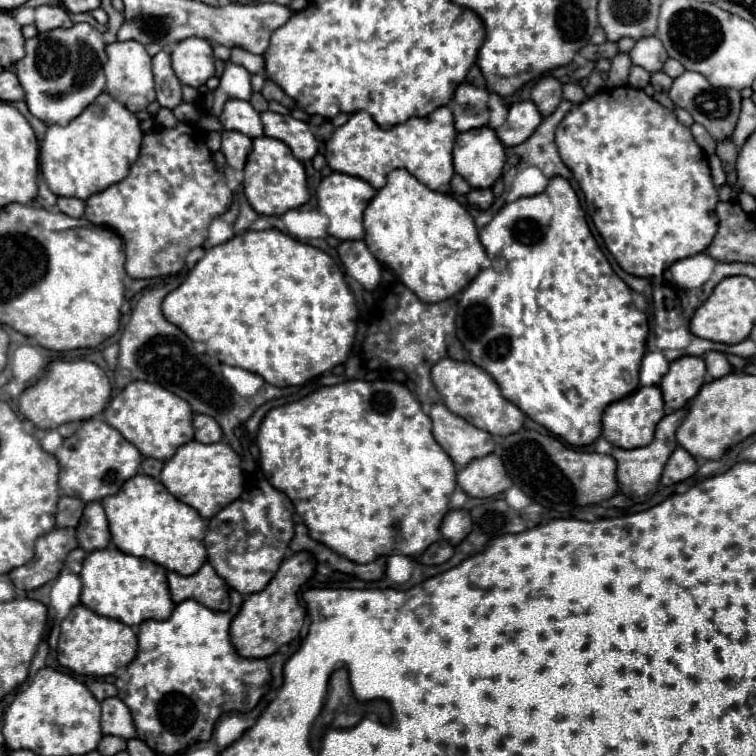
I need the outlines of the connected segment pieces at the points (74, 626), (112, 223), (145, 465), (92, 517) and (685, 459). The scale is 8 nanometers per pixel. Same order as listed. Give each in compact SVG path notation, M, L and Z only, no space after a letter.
M78 604L62 622L62 634L58 640L58 662L74 674L80 676L110 676L116 670L128 666L132 658L136 658L136 632L112 618L104 618L88 610L86 606Z
M180 122L176 128L154 128L144 134L140 156L130 168L130 174L106 188L100 194L94 194L86 200L86 218L94 226L104 226L122 236L126 246L126 272L132 278L156 278L170 276L180 272L184 258L192 248L204 246L208 238L208 224L222 216L232 204L232 190L226 186L224 174L216 172L212 152L204 142L204 134L194 126Z
M144 458L144 462L142 462L142 472L144 472L144 474L148 474L148 476L152 476L152 478L158 478L158 476L160 476L160 472L162 472L162 466L164 466L164 462L162 462L162 460Z
M100 502L86 504L80 526L76 528L76 536L78 536L78 546L84 552L108 548L108 544L110 544L108 520L106 520L104 508Z
M676 448L676 450L672 452L670 460L668 460L666 466L664 466L664 472L662 472L660 484L662 484L662 486L678 484L678 482L690 478L696 470L698 470L696 460L694 460L684 448Z

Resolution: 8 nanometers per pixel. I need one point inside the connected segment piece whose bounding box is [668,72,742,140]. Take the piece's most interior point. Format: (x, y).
(716, 109)

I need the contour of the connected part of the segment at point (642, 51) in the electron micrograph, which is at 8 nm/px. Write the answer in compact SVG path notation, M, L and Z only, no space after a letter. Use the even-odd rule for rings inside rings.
M648 36L636 42L636 46L630 52L630 60L634 66L642 66L650 74L654 74L662 70L664 62L668 60L668 54L656 36Z

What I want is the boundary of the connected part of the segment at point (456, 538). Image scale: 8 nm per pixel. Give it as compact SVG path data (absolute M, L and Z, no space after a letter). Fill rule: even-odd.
M454 510L454 512L448 512L446 518L442 520L442 526L440 526L440 532L444 536L444 540L448 540L450 544L460 544L468 532L472 528L472 518L470 518L470 512L466 510Z

